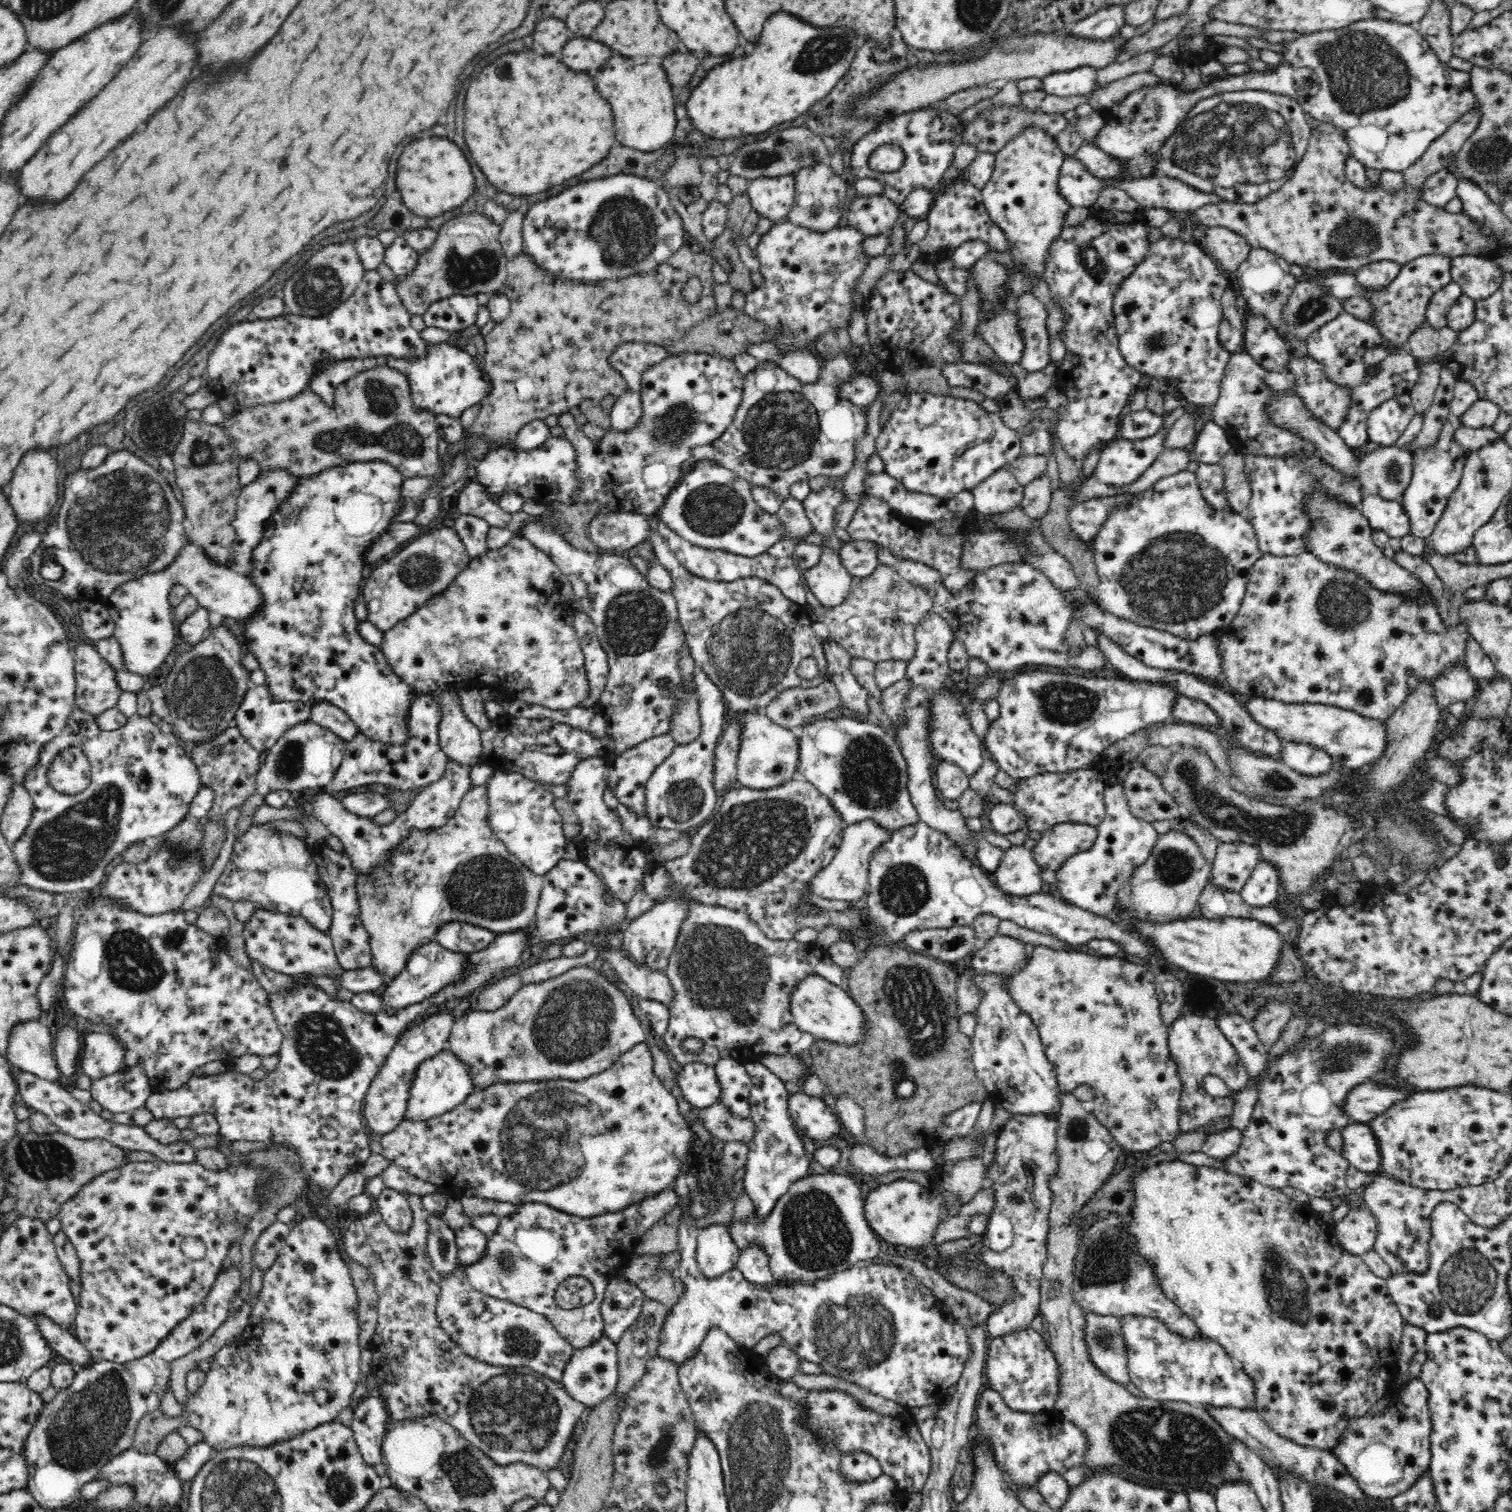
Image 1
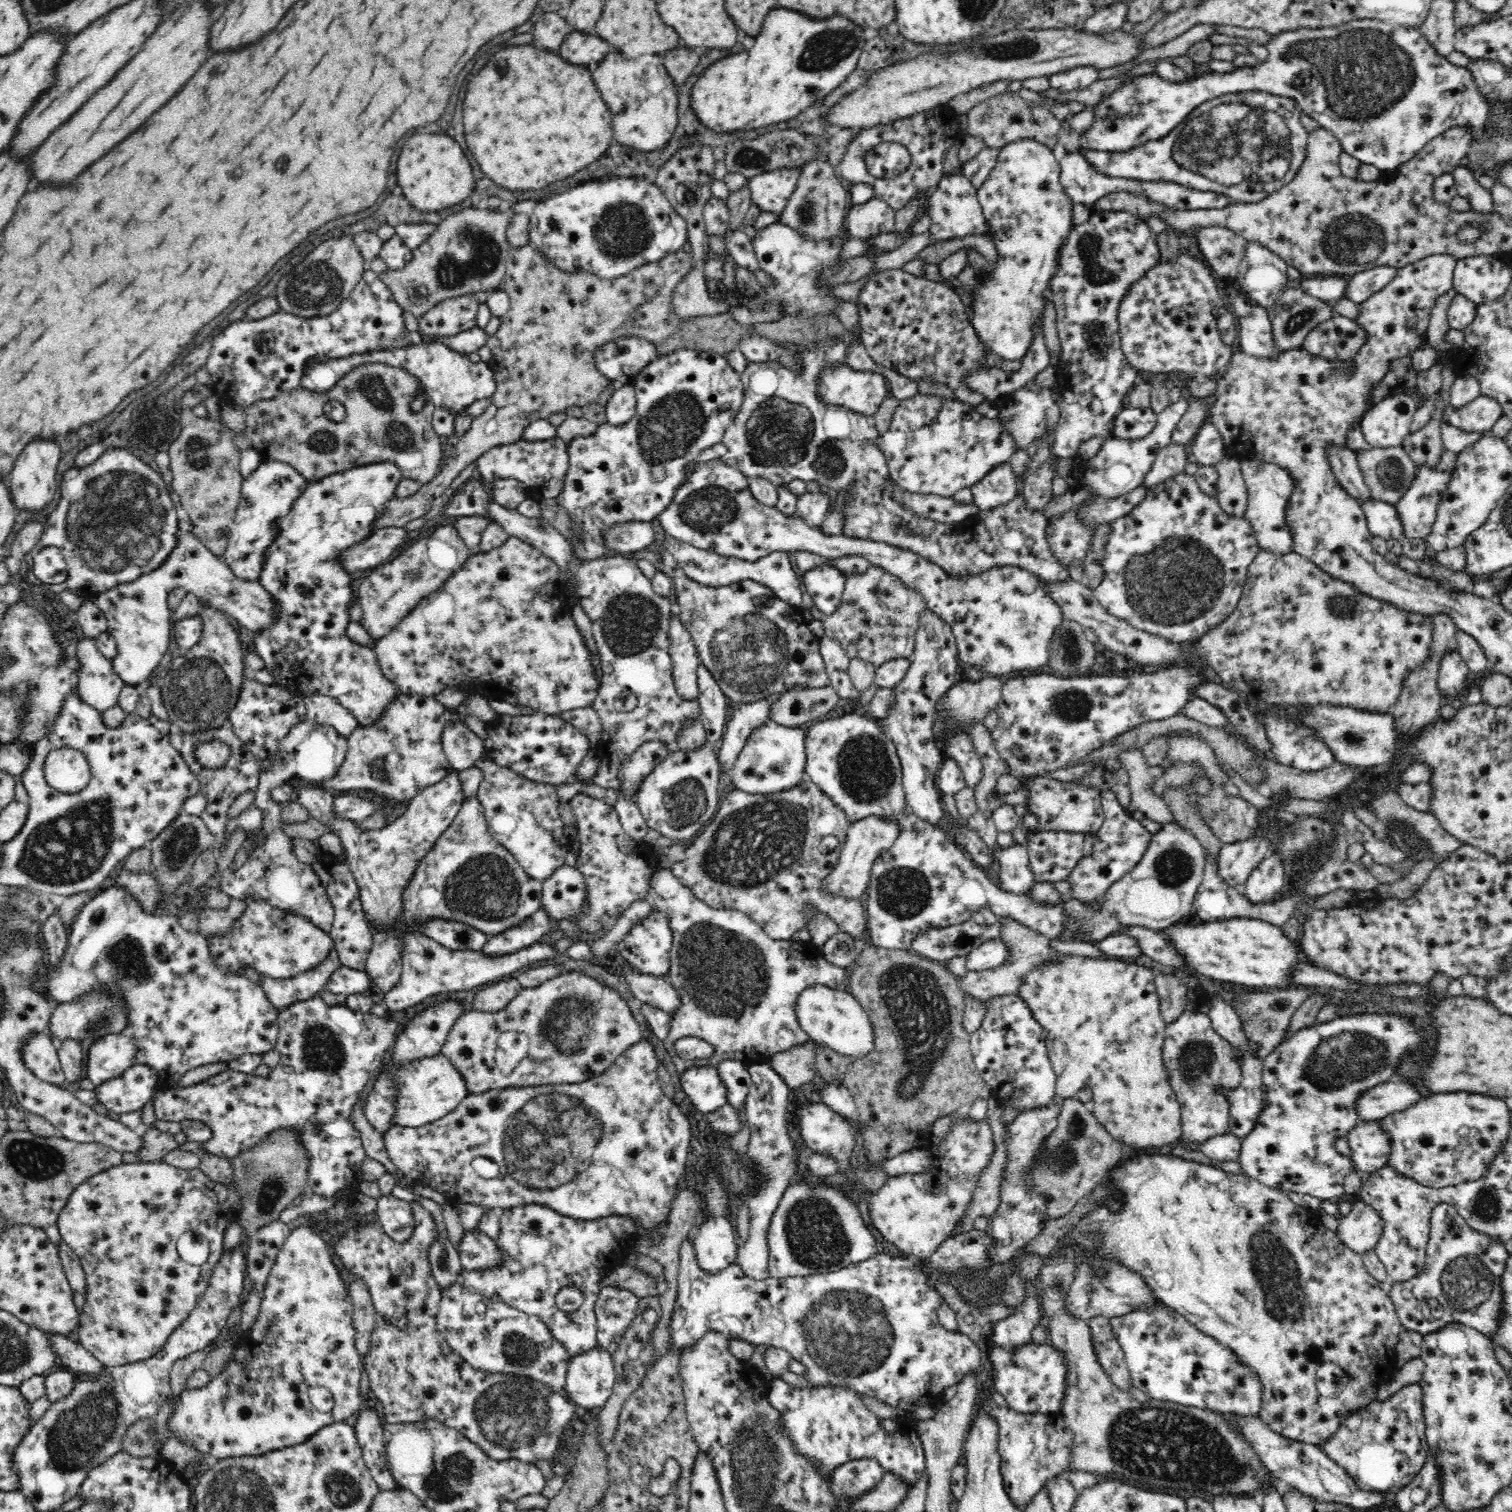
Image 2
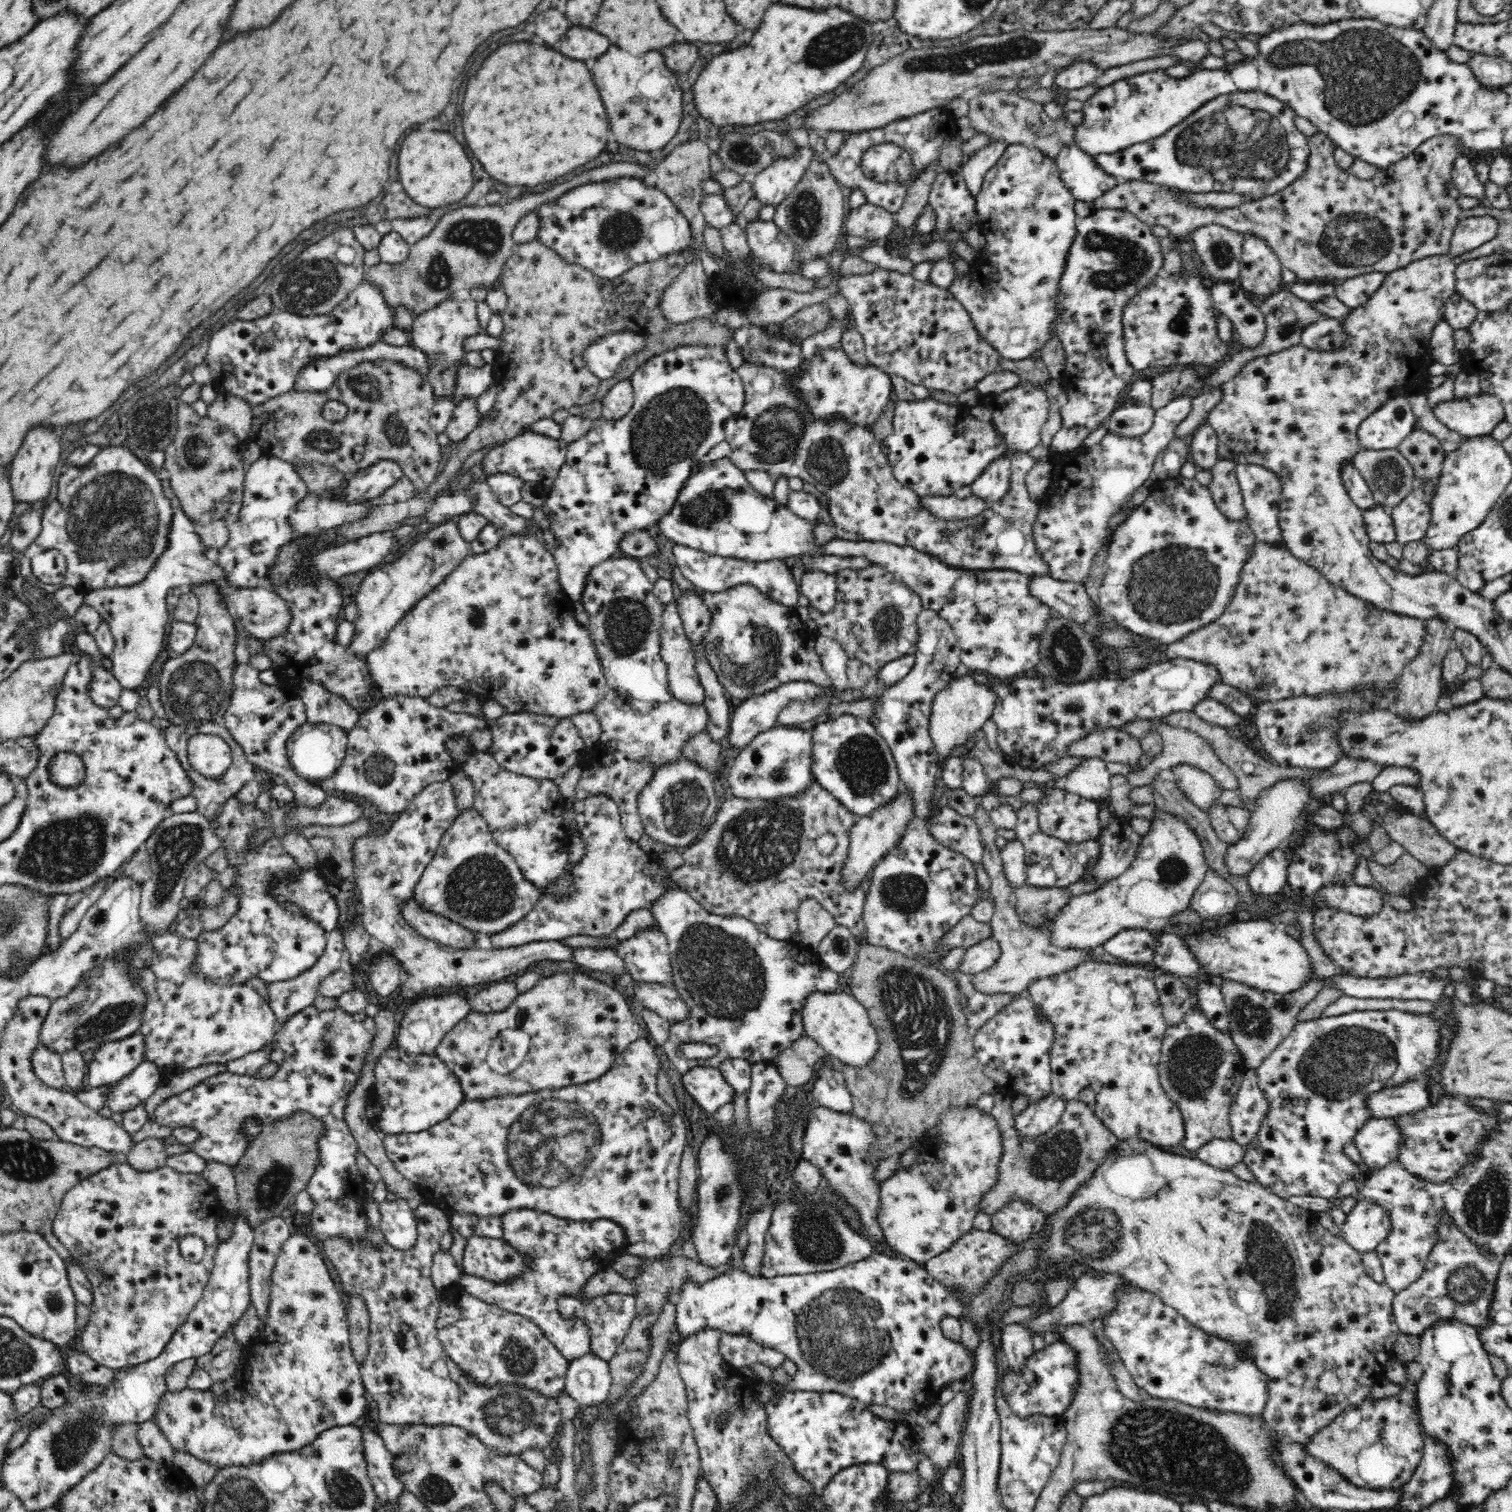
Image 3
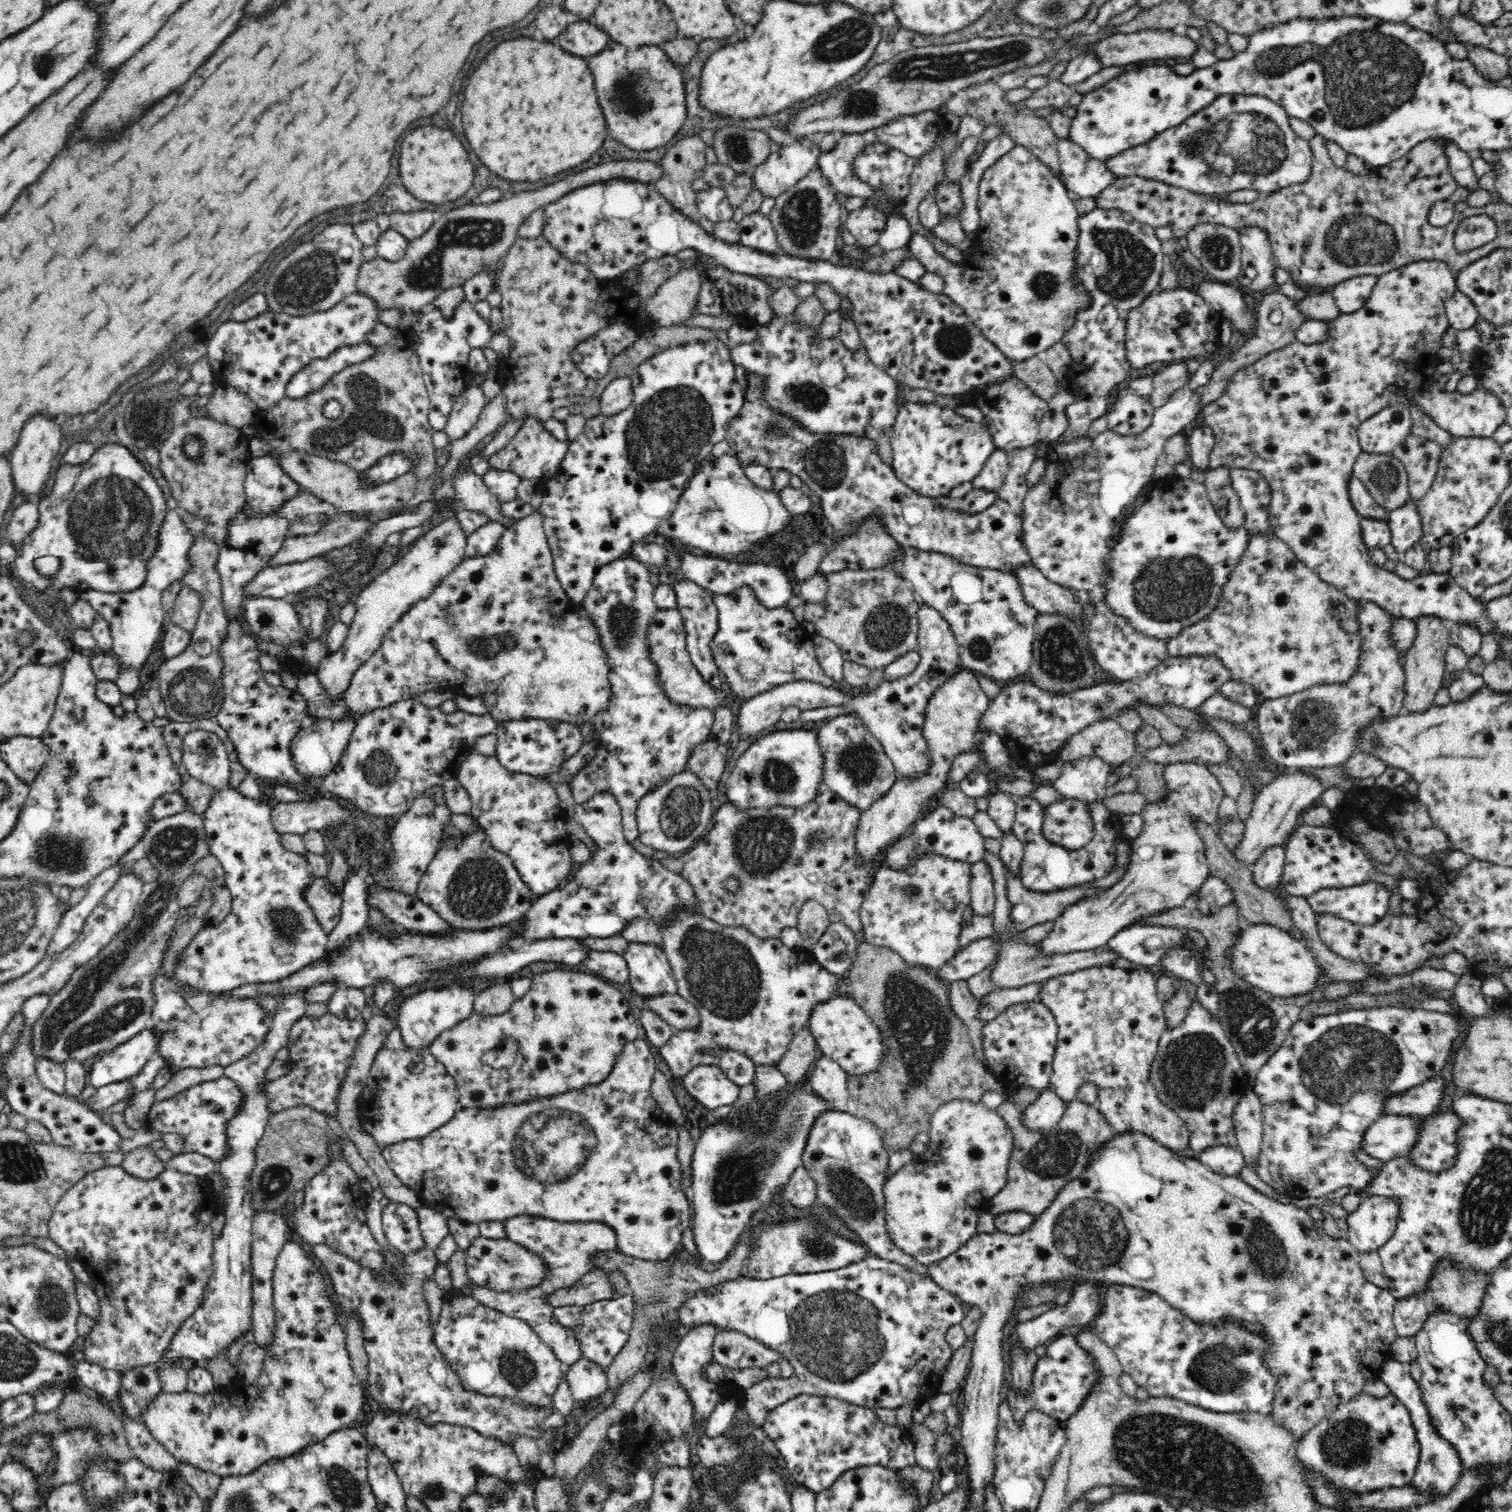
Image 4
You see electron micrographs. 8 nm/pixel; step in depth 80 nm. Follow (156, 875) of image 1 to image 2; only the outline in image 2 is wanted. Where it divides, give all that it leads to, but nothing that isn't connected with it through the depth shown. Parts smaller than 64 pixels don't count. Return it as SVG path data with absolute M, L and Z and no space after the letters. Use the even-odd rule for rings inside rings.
M124 868L117 877L116 883L128 889L131 894L141 904L145 912L150 912L158 904L158 885L154 881L151 868L150 873L132 873Z

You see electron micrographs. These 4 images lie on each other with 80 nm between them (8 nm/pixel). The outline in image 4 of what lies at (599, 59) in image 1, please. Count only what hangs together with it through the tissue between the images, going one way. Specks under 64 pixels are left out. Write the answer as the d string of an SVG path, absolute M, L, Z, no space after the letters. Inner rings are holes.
M580 19L569 24L556 38L558 46L574 56L594 56L598 54L610 40L606 32L602 32L595 24L588 24L590 20Z

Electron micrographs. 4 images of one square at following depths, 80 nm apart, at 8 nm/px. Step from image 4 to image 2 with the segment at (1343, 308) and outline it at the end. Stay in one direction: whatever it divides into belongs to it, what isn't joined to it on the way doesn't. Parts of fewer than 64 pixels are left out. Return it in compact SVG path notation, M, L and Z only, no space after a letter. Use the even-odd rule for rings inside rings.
M1379 266L1352 275L1347 278L1344 297L1356 304L1360 304L1386 286L1394 278L1395 272L1396 269L1390 266Z

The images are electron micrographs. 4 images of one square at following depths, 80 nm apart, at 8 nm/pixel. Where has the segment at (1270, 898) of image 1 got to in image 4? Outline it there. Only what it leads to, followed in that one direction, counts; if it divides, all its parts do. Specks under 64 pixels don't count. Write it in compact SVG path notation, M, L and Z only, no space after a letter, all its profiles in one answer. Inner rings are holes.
M1274 844L1256 859L1252 866L1253 878L1258 886L1273 890L1281 884L1282 870L1284 870L1285 848Z

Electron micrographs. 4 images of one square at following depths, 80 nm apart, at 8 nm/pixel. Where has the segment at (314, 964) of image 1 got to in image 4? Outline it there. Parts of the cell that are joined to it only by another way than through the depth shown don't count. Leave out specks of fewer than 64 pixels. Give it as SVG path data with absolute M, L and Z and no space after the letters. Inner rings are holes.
M188 732L183 740L182 762L194 779L214 789L208 809L200 817L208 854L222 865L232 908L222 922L200 928L182 950L173 969L178 989L190 995L226 993L244 984L288 978L322 958L328 933L303 898L314 876L304 855L282 846L281 835L270 821L268 803L242 795L229 783L230 759L216 733Z

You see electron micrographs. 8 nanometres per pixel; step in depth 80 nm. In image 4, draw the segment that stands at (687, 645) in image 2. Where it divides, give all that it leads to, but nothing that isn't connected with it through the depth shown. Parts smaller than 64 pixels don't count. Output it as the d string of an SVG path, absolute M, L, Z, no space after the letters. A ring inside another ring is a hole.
M658 609L656 610L654 624L647 631L646 649L648 649L648 657L654 663L654 667L658 669L658 681L664 688L665 696L678 706L688 706L694 708L706 708L713 712L716 708L732 709L737 712L742 708L747 700L734 695L727 686L716 688L703 679L700 671L691 661L687 649L686 630L680 611L676 609Z

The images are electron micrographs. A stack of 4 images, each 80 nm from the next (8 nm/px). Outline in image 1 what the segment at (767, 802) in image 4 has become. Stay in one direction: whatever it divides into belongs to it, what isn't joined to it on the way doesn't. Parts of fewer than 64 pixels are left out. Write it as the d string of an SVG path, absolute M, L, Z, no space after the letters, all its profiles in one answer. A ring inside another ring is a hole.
M764 711L746 713L742 718L741 743L737 760L735 785L767 791L790 782L797 771L799 755L798 731L784 728L767 717Z

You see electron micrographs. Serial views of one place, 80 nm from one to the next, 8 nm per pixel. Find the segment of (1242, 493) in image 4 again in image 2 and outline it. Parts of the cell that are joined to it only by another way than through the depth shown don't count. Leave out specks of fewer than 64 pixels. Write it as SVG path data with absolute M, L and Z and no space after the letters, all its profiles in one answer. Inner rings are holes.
M1250 459L1241 461L1240 471L1247 492L1247 509L1243 517L1252 525L1260 548L1276 553L1292 553L1292 533L1284 521L1292 490L1292 475L1274 464Z

